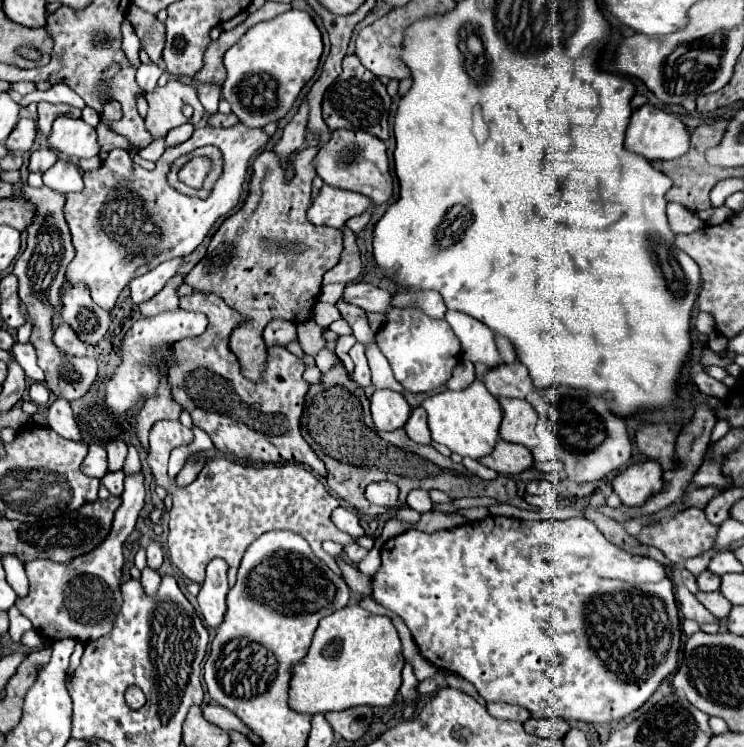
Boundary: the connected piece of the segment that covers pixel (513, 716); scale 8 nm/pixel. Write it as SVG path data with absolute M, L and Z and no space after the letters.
M492 702L486 708L488 708L488 712L494 718L516 720L516 722L526 722L530 718L530 712L526 708L520 708L520 706L514 706L514 704L506 704L506 702Z

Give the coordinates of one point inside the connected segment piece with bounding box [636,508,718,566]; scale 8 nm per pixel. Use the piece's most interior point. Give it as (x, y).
(688, 533)

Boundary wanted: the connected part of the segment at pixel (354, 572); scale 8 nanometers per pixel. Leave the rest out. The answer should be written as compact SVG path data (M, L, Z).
M340 556L340 560L336 560L336 564L340 566L342 576L344 576L344 580L346 580L346 584L350 586L352 592L360 592L360 594L366 594L366 596L370 594L370 578L368 576L364 576L354 564L346 562L342 556Z

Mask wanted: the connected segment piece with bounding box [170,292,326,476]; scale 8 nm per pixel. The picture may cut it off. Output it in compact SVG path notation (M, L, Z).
M196 292L192 296L182 296L180 308L204 312L208 316L208 328L202 336L176 342L176 366L170 368L174 400L192 414L194 424L208 432L214 446L228 456L264 464L300 462L320 476L326 476L324 464L300 434L300 416L308 392L308 382L302 378L304 362L282 346L268 346L266 368L260 380L252 382L242 376L240 362L230 350L230 334L244 324L244 318L216 294Z

